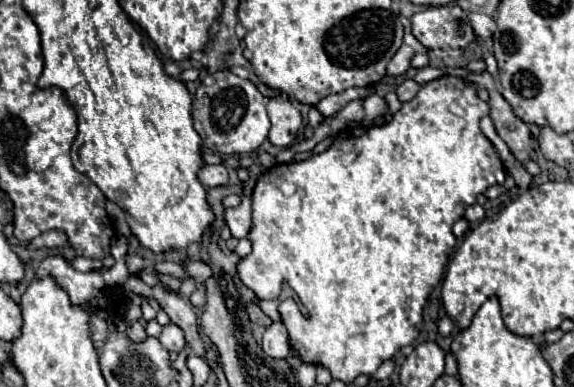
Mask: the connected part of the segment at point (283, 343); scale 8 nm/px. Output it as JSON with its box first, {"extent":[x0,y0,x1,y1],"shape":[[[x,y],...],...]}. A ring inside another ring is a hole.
{"extent":[258,300,290,358],"shape":[[[264,300],[258,302],[258,306],[268,314],[272,316],[272,326],[266,328],[264,332],[264,338],[262,338],[262,350],[270,356],[270,358],[286,358],[286,352],[290,352],[290,338],[288,338],[288,332],[286,332],[286,326],[282,324],[282,320],[278,318],[276,314],[276,306],[278,304],[268,304]]]}

